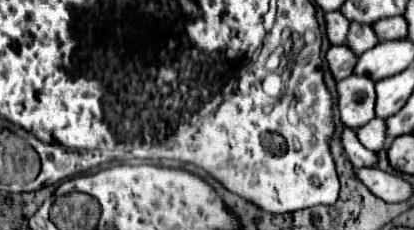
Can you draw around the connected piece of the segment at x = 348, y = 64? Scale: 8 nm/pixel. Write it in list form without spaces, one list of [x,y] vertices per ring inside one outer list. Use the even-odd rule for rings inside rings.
[[[331,46],[325,54],[325,60],[327,60],[329,70],[335,80],[343,80],[343,78],[351,76],[351,72],[357,64],[357,56],[347,46]]]

